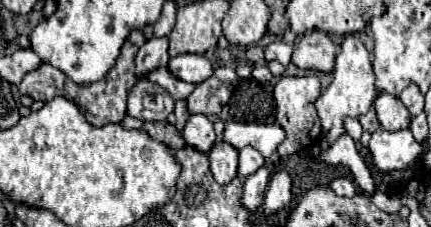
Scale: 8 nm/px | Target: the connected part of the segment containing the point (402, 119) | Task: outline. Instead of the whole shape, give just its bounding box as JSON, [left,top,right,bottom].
[375,93,411,131]

